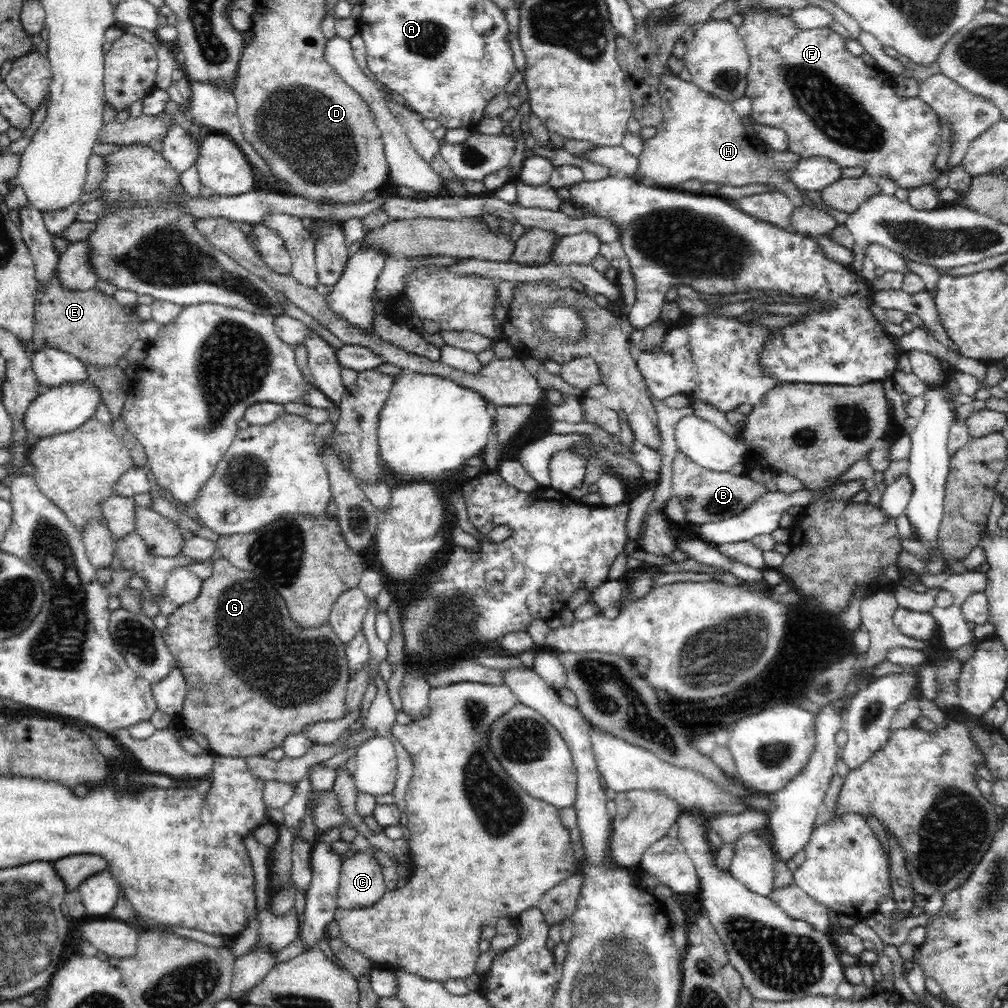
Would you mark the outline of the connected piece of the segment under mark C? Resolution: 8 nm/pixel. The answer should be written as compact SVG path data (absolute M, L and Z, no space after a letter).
M372 848L348 856L342 863L340 876L337 906L342 909L372 906L387 891L382 867Z

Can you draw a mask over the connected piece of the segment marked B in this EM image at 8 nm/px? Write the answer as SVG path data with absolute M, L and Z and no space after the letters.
M676 448L672 470L672 492L686 509L686 521L692 524L703 525L738 516L750 505L754 505L763 494L770 491L762 483L750 478L747 473L741 475L716 473L699 467L678 448Z

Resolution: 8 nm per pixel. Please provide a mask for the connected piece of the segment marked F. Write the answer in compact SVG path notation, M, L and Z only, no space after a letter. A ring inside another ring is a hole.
M757 13L755 15L746 15L743 17L743 23L737 27L739 35L745 42L747 53L749 54L749 69L747 74L747 88L745 94L752 101L751 115L755 123L778 128L787 135L788 151L798 154L801 158L822 157L828 158L840 168L863 168L863 174L869 177L886 177L892 181L896 187L906 188L911 191L918 187L932 185L936 187L936 193L942 188L938 184L942 171L934 165L940 152L941 132L939 117L937 113L928 105L925 104L919 96L898 96L894 92L893 77L886 72L875 67L866 65L859 56L854 56L846 50L844 46L845 39L840 37L836 32L824 28L815 28L812 30L800 30L792 23L792 19L787 16L782 16L771 13Z

